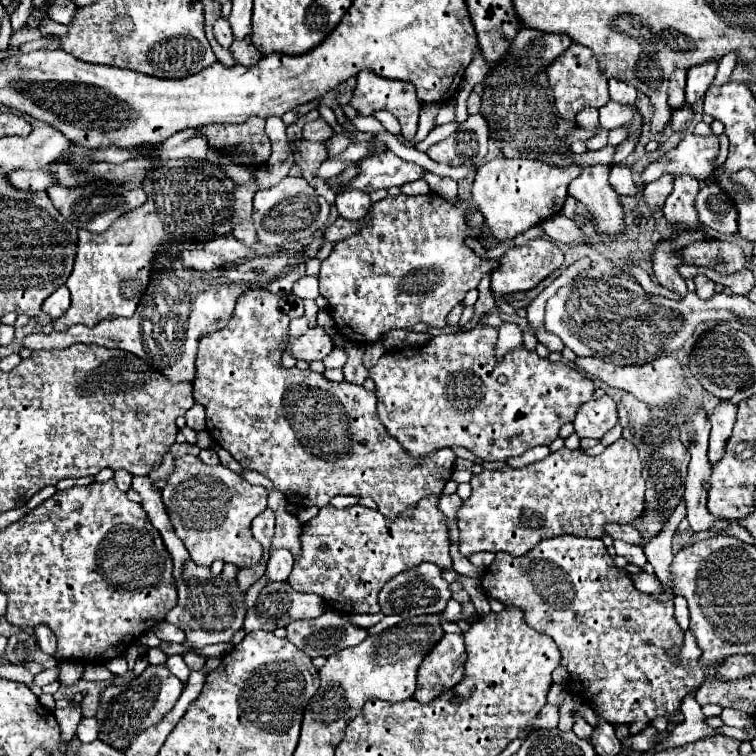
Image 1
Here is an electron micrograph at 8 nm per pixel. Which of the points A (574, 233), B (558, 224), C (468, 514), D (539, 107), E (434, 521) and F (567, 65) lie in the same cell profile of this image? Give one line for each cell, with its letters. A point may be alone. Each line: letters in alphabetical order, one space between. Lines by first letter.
A B
C
D
E
F

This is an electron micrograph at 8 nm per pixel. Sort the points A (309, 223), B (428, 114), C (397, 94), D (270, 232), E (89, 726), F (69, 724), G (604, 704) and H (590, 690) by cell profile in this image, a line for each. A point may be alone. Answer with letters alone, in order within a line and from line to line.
A D
B
C
E
F
G H

